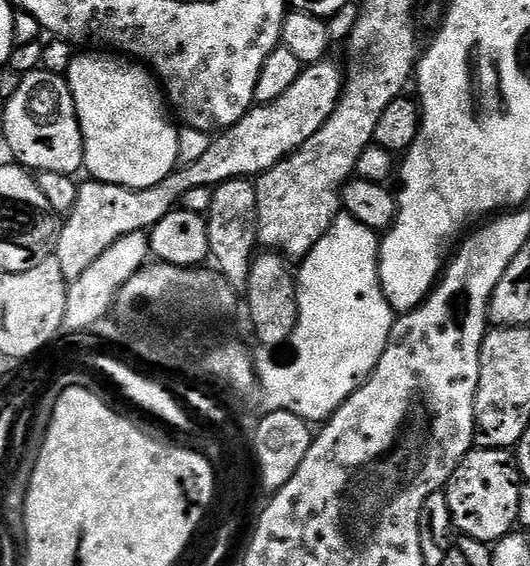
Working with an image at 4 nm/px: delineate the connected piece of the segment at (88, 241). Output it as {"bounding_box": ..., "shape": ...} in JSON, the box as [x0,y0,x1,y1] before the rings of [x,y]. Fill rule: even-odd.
{"bounding_box":[54,58,346,282],"shape":[[[325,58],[317,64],[307,65],[301,71],[298,82],[294,82],[294,86],[290,86],[290,90],[286,90],[278,102],[249,108],[234,126],[212,139],[206,154],[202,154],[198,162],[177,167],[175,172],[154,186],[127,188],[101,180],[85,179],[86,182],[80,184],[74,210],[63,217],[54,253],[66,279],[71,282],[81,277],[105,250],[110,250],[110,246],[118,242],[118,238],[126,238],[126,234],[135,232],[148,232],[155,224],[162,222],[166,214],[176,211],[189,190],[195,190],[198,186],[213,189],[226,180],[237,178],[259,178],[279,160],[284,160],[291,152],[298,151],[303,144],[310,142],[310,138],[322,130],[326,118],[334,114],[346,79],[342,68],[330,61]]]}

